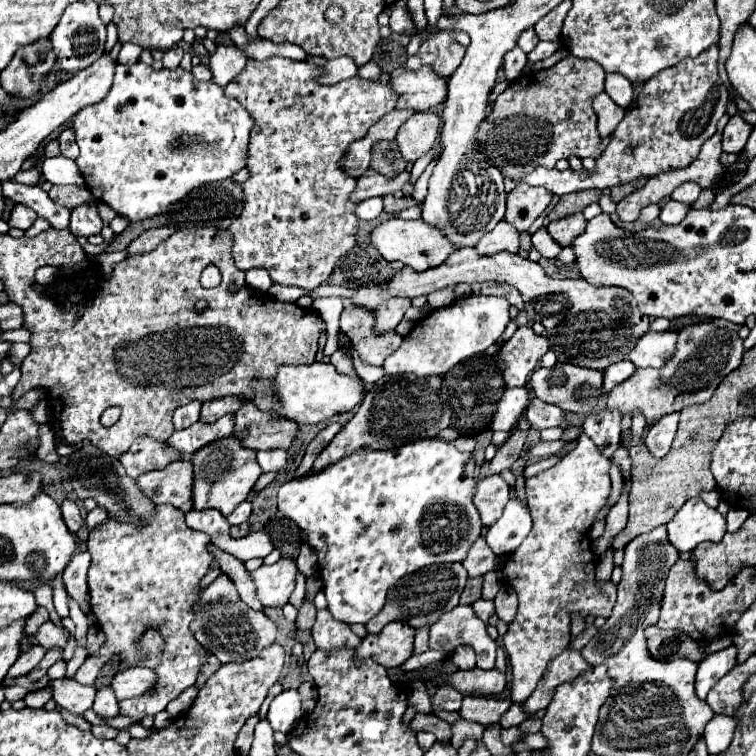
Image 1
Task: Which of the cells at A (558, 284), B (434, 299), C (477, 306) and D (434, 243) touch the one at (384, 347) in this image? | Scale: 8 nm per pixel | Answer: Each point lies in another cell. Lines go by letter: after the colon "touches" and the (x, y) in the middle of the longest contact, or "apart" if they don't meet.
A: touches (358, 306)
B: apart
C: touches (393, 351)
D: apart

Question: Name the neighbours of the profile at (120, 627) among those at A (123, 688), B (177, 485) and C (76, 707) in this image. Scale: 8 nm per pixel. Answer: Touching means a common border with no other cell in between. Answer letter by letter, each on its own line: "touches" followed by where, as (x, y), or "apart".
A: touches (146, 690)
B: touches (172, 505)
C: touches (80, 683)

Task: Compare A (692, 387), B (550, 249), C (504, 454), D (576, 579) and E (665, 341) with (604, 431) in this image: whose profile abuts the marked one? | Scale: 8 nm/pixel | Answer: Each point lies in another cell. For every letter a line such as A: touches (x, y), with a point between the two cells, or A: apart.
A: touches (615, 410)
B: apart
C: apart
D: touches (596, 446)
E: apart

